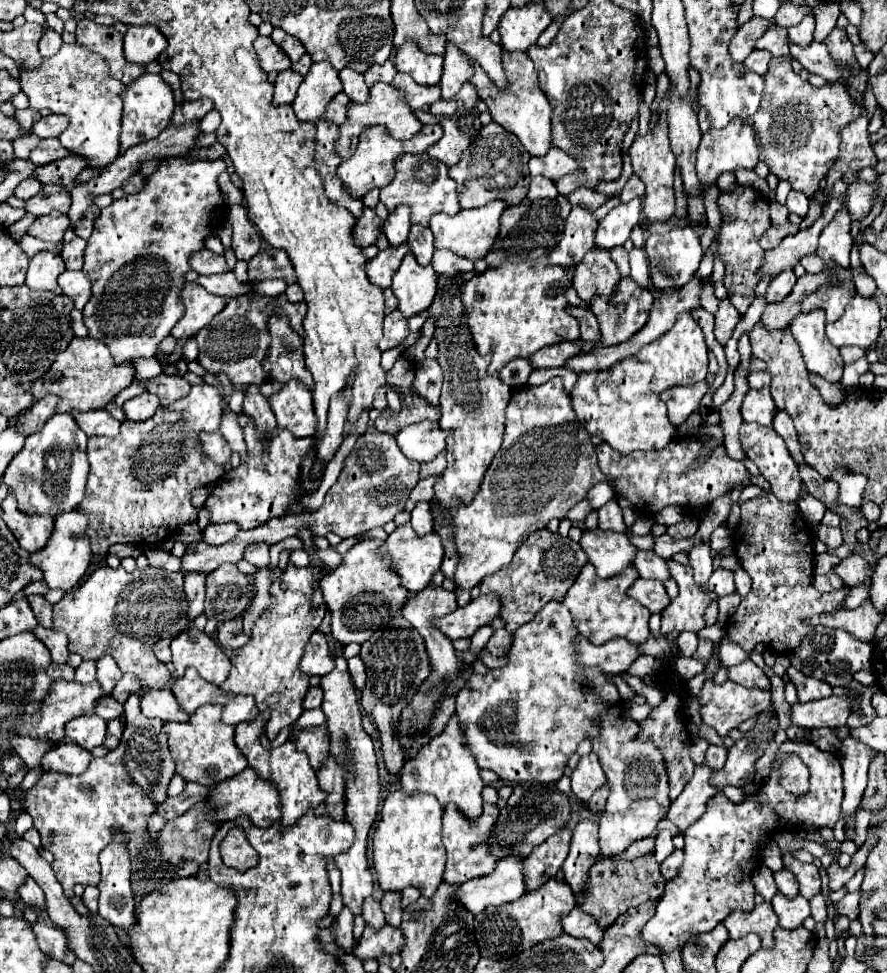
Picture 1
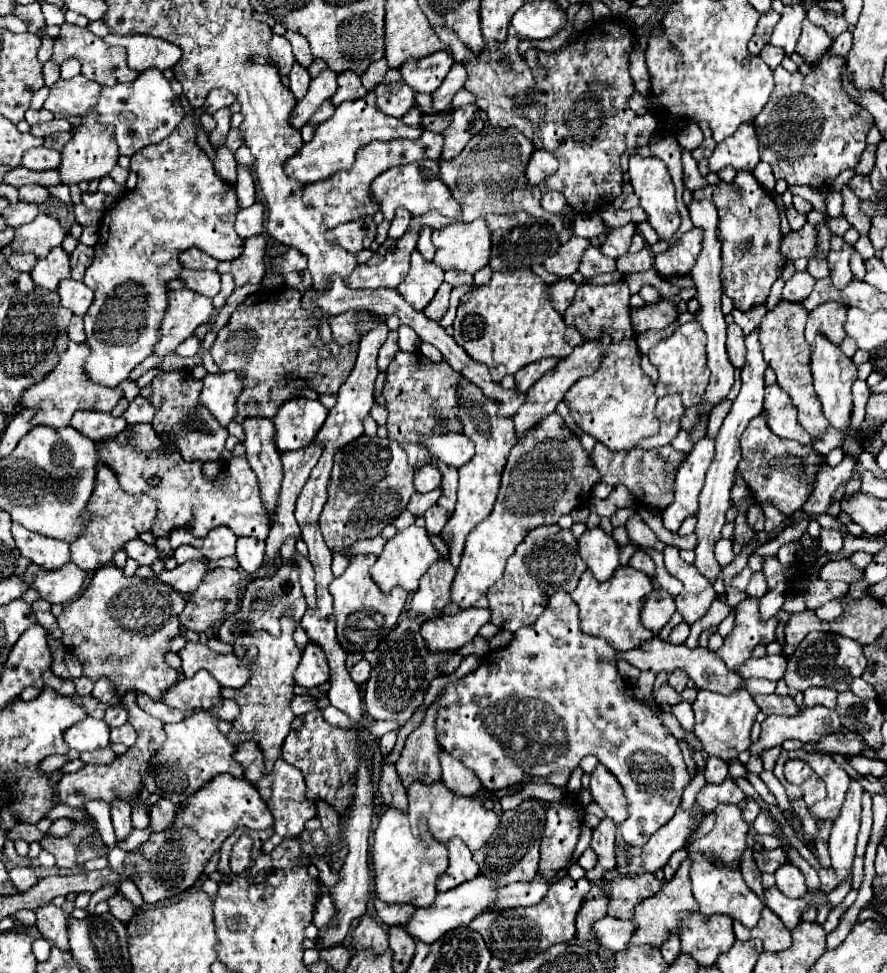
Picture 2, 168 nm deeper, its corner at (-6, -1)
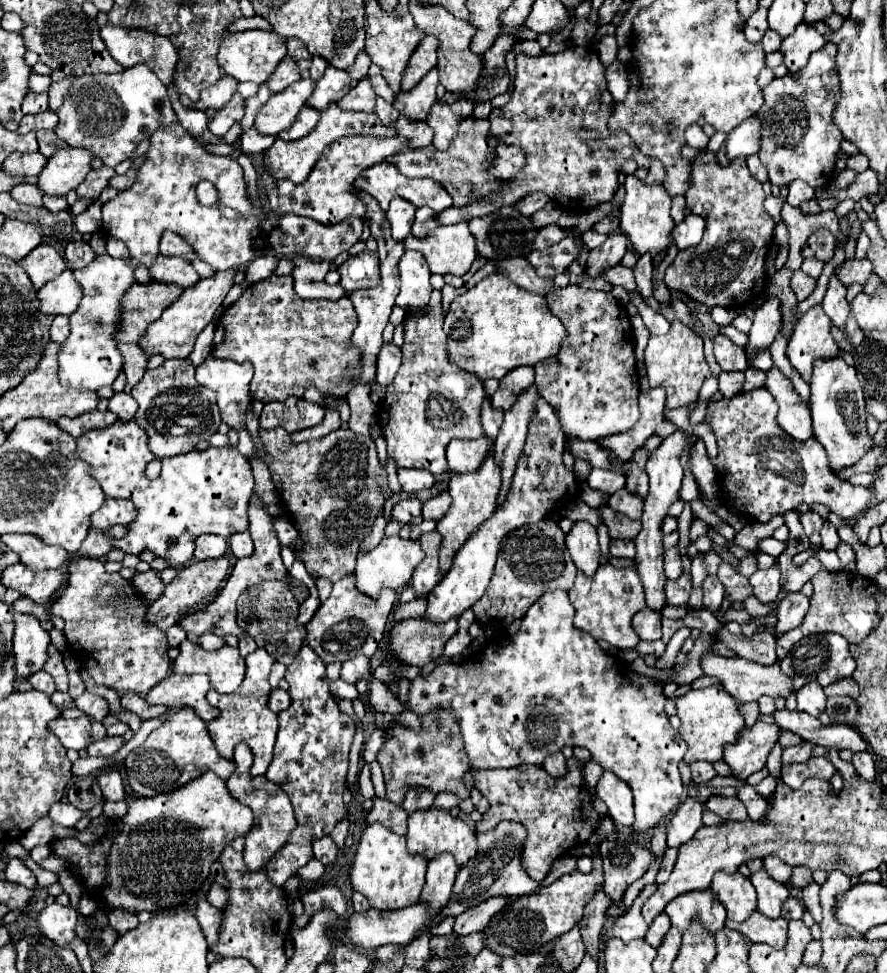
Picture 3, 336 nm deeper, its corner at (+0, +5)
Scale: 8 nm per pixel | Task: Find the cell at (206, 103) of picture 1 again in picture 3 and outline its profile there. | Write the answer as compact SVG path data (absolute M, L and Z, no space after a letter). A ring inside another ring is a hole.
M222 76L214 86L210 86L208 90L202 90L202 96L194 106L200 110L224 108L228 104L228 100L232 98L232 94L236 92L236 86L238 86L238 82L232 76Z

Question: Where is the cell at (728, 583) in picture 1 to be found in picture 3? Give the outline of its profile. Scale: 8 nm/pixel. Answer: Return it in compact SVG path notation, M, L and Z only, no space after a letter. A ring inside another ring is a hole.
M752 552L750 556L746 556L746 558L742 558L742 560L740 560L740 574L742 574L742 576L750 578L750 576L752 576L756 570L758 570L756 552Z

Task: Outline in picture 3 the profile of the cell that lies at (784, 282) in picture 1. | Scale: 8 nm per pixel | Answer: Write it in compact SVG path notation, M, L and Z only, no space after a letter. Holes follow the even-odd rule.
M796 270L794 276L792 276L792 290L796 294L796 298L802 302L806 300L816 288L816 280L814 278L808 278L802 270Z

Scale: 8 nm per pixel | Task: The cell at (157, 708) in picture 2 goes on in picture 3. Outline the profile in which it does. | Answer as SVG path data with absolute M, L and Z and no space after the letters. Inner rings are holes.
M124 694L122 696L122 706L126 708L126 710L130 710L130 712L134 712L134 714L144 714L148 708L150 708L150 704L142 698L142 696L138 696L138 694Z

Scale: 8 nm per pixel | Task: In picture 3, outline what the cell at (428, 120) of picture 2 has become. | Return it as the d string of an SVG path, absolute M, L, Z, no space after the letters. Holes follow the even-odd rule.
M400 116L394 122L394 128L396 128L396 136L408 140L410 150L420 150L420 148L426 148L428 144L432 144L434 134L426 126L426 122L408 122L408 118Z

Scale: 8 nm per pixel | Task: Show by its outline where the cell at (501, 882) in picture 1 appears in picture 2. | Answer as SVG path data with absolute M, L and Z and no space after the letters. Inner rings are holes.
M476 876L474 880L460 884L458 888L452 888L448 892L438 892L434 904L428 908L416 908L412 920L408 924L404 924L404 928L408 930L410 936L430 944L430 942L438 940L442 934L446 934L448 930L454 930L458 926L468 926L476 916L486 912L490 908L490 904L498 898L498 890L500 890L498 878Z

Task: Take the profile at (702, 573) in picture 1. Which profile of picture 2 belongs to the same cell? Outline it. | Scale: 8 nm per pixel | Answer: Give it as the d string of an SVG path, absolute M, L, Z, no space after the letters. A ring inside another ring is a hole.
M754 330L750 336L746 336L746 364L742 366L742 388L738 398L732 402L732 410L724 418L724 424L716 436L716 456L714 462L706 474L704 488L700 492L700 508L696 512L698 524L696 524L696 536L698 536L698 546L696 546L696 560L694 566L700 570L702 576L714 578L720 572L720 564L714 558L714 544L720 538L720 530L726 522L726 510L732 506L730 500L730 490L734 486L734 472L740 462L740 436L746 430L748 422L762 412L762 400L764 400L764 372L766 372L766 362L762 358L762 348L758 348L758 330Z

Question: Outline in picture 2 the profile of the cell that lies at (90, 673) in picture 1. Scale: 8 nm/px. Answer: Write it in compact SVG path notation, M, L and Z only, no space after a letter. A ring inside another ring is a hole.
M82 676L82 678L76 678L74 680L74 686L76 686L76 696L90 696L92 694L92 688L94 688L94 680L88 678L88 676Z

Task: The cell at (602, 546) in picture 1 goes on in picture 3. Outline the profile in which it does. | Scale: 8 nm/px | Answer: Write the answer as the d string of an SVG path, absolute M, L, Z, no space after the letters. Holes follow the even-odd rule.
M574 522L572 530L566 534L566 548L578 570L582 570L586 576L592 576L596 572L600 546L596 528L592 524Z

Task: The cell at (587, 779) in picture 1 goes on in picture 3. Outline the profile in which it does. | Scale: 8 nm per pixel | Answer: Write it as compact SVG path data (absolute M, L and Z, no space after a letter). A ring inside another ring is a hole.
M604 772L598 786L596 796L602 798L608 806L608 814L616 824L632 826L634 824L634 810L632 810L632 790L626 786L624 780L620 780L612 772Z

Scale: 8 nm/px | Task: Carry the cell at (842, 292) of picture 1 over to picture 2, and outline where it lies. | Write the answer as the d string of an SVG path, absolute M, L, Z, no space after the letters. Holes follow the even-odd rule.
M826 302L814 312L808 314L808 324L806 324L806 340L812 344L814 336L822 332L826 338L830 338L834 344L840 344L844 340L844 324L846 320L846 306L840 306L836 302Z

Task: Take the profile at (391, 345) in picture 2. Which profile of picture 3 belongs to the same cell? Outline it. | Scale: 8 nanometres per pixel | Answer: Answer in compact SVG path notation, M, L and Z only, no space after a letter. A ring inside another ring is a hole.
M384 344L376 362L376 382L388 386L402 364L402 352L394 344Z

